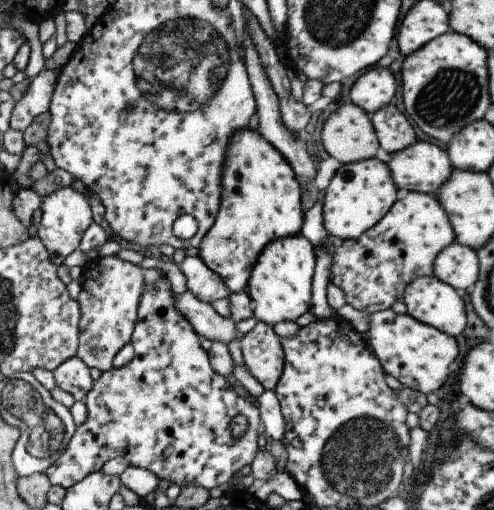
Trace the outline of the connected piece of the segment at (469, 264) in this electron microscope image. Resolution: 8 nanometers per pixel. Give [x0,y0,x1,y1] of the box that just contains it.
[432,241,478,291]

